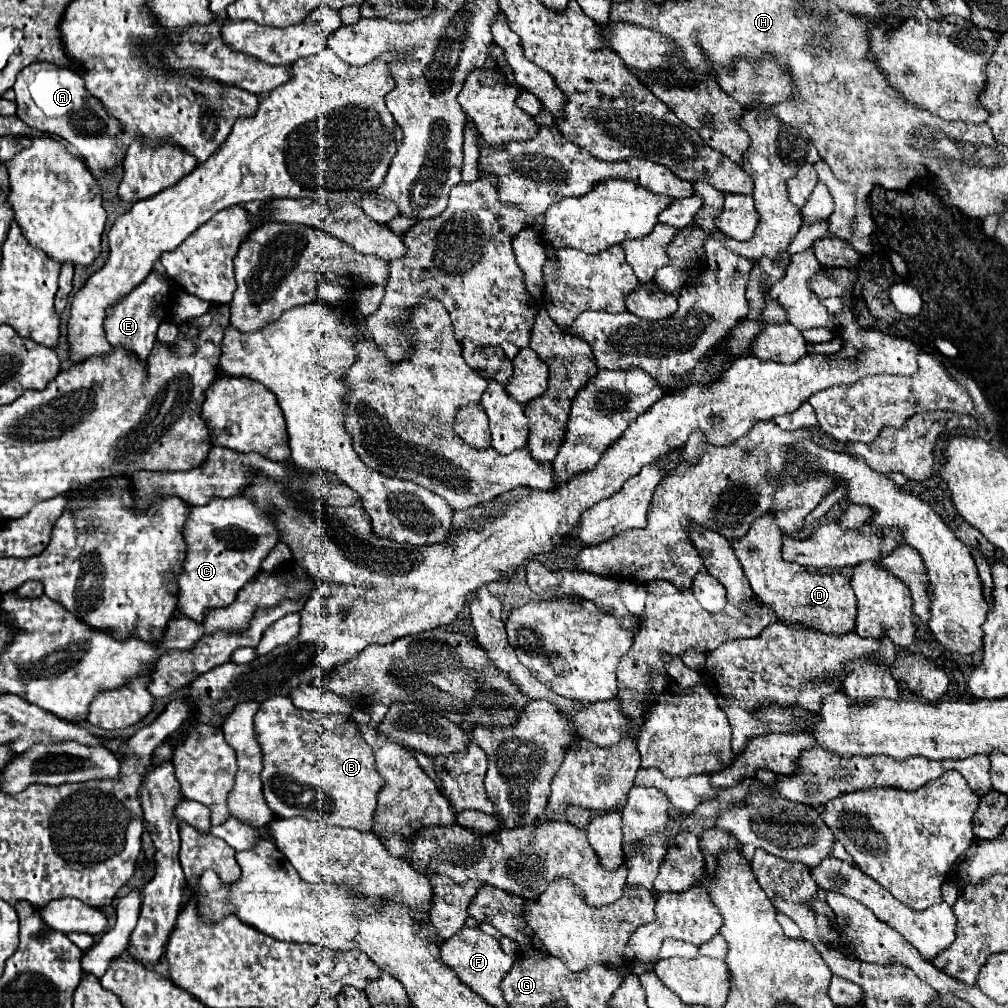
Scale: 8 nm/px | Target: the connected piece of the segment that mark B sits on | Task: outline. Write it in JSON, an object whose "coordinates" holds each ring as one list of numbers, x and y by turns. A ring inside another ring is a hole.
{"coordinates":[[274,696,260,704,254,724,264,754,264,798,272,814,278,818,304,816,360,832,372,830,376,798,384,780,352,718,298,710,288,696]]}

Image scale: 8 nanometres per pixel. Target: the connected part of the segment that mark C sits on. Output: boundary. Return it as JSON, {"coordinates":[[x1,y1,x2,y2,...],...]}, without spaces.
{"coordinates":[[246,496,212,498,206,506,192,508,182,536,186,540,186,558,180,576,176,576,178,610,198,624,204,620,204,612,230,606,238,590,258,572,260,562,280,542,274,516,260,512]]}

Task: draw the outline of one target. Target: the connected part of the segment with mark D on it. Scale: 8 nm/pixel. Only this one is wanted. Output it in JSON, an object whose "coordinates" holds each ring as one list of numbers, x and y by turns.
{"coordinates":[[766,514,758,518,748,534,738,540,730,540,746,578,750,580,750,586,756,594,756,598,764,604,768,604,778,620,786,624,802,624,804,628,820,630,826,634,842,636,854,630,856,626,856,596,852,592,850,582,838,574,810,574,798,564,788,564,780,556,782,548,782,534,776,528,774,516]]}

